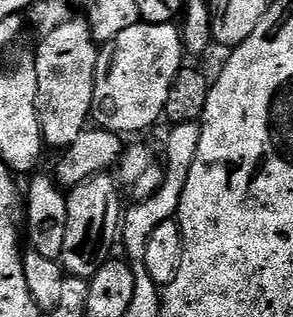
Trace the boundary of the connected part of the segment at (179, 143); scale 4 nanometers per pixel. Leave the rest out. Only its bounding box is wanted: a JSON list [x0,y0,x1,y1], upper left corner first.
[119,123,200,262]

